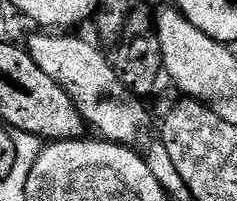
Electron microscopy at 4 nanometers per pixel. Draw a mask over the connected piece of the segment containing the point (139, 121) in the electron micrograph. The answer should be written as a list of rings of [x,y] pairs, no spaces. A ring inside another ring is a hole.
[[[36,32],[26,49],[29,56],[74,100],[78,112],[85,123],[97,130],[99,137],[106,142],[117,142],[119,146],[131,147],[140,138],[144,125],[148,122],[145,103],[131,94],[122,84],[113,59],[108,58],[96,46],[91,46],[84,38],[67,38],[64,32]]]

